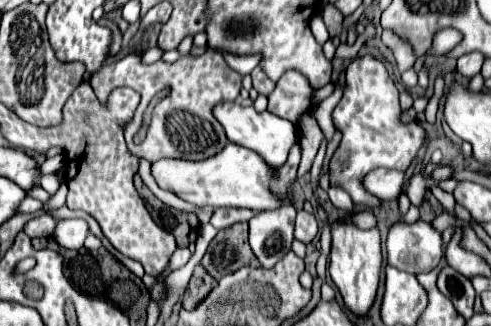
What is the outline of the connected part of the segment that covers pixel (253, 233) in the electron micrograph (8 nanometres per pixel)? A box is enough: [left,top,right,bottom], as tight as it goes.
[249,204,295,268]

